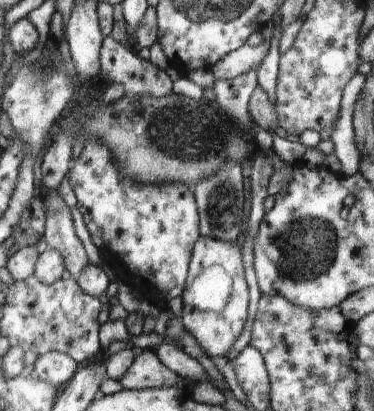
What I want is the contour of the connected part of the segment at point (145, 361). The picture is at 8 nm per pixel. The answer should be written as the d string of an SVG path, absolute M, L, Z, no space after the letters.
M149 345L142 354L134 358L132 365L119 381L124 390L150 388L173 388L184 381L157 359Z

